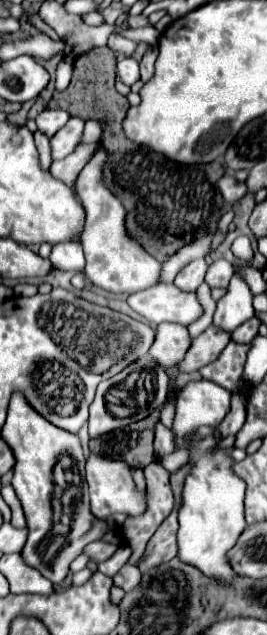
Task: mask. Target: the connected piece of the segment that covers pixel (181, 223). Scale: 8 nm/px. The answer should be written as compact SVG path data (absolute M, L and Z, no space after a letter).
M98 47L98 49L84 53L74 63L70 85L64 91L54 91L54 97L47 109L60 107L60 109L68 111L70 117L80 117L84 121L96 119L102 123L102 145L110 153L108 163L104 167L104 181L126 207L128 233L134 239L138 239L140 245L152 257L156 257L156 261L164 263L168 257L172 257L172 253L176 253L180 247L188 245L196 237L204 237L208 233L218 231L218 221L228 211L228 203L224 201L224 197L220 197L220 189L218 189L218 179L224 175L224 167L218 161L208 163L208 165L192 165L192 167L178 165L178 163L164 159L158 153L152 153L146 147L140 147L140 145L128 141L122 131L122 119L130 105L128 105L126 97L114 89L114 75L116 75L116 57L110 47Z

